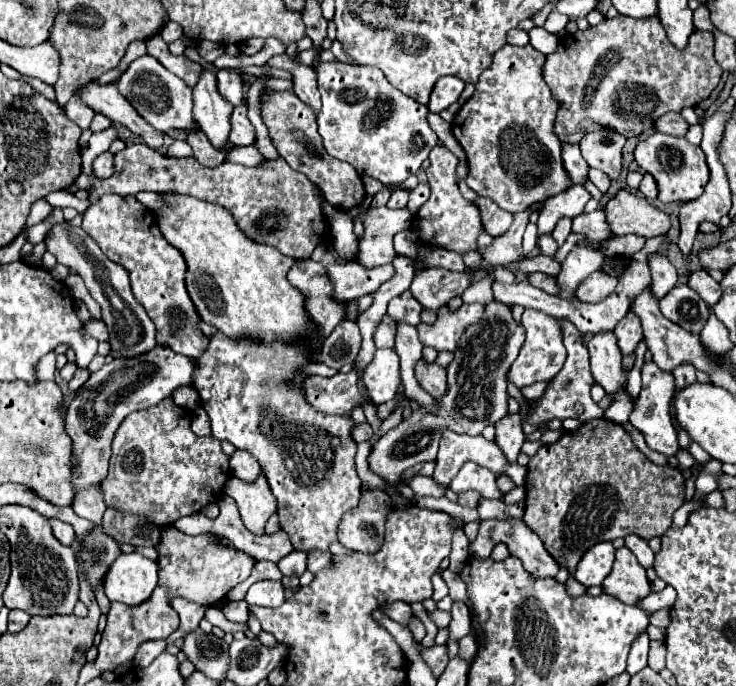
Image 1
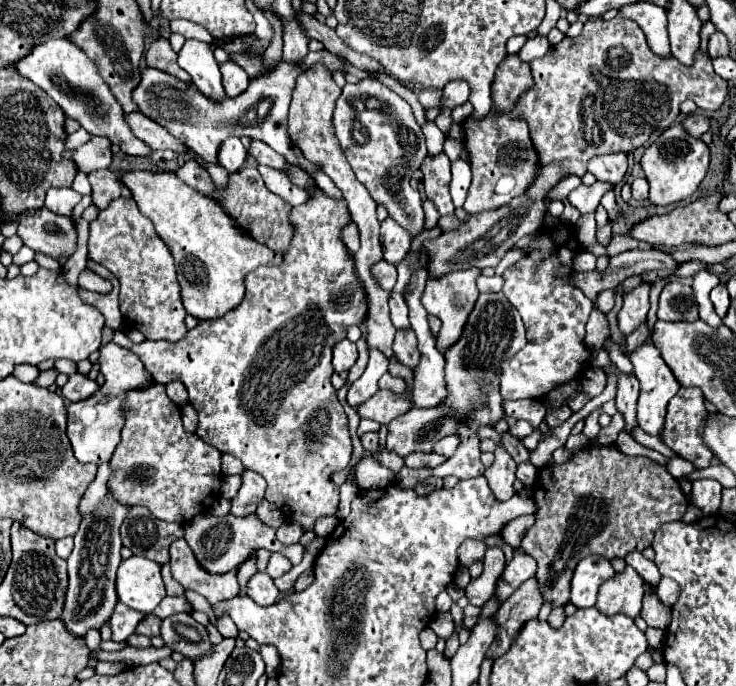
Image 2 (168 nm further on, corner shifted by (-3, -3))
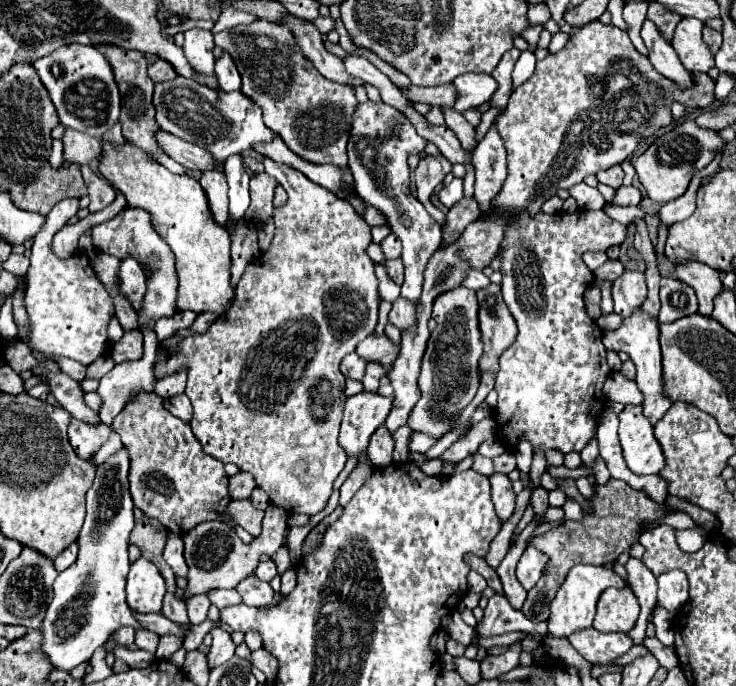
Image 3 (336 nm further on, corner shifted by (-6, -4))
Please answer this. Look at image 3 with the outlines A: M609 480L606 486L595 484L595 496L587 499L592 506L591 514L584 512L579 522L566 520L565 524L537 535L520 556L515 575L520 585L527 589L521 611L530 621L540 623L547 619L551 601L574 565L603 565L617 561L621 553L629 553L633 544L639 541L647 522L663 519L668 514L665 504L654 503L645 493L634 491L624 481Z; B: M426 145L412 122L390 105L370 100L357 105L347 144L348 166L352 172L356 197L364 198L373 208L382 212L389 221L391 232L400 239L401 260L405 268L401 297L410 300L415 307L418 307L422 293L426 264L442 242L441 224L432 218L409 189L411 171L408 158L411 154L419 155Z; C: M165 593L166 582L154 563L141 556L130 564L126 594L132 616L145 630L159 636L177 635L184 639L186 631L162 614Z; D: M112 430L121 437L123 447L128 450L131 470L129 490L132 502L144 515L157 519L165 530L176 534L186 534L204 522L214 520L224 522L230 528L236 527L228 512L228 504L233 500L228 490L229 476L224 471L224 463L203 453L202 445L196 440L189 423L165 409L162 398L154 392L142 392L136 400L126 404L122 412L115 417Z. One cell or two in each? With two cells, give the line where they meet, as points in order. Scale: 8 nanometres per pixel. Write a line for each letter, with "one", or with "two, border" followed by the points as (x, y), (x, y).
A: two, border (530, 544), (543, 552), (547, 556), (548, 561), (538, 580), (527, 590)
B: one
C: two, border (131, 610), (134, 609), (144, 613), (161, 612)
D: one

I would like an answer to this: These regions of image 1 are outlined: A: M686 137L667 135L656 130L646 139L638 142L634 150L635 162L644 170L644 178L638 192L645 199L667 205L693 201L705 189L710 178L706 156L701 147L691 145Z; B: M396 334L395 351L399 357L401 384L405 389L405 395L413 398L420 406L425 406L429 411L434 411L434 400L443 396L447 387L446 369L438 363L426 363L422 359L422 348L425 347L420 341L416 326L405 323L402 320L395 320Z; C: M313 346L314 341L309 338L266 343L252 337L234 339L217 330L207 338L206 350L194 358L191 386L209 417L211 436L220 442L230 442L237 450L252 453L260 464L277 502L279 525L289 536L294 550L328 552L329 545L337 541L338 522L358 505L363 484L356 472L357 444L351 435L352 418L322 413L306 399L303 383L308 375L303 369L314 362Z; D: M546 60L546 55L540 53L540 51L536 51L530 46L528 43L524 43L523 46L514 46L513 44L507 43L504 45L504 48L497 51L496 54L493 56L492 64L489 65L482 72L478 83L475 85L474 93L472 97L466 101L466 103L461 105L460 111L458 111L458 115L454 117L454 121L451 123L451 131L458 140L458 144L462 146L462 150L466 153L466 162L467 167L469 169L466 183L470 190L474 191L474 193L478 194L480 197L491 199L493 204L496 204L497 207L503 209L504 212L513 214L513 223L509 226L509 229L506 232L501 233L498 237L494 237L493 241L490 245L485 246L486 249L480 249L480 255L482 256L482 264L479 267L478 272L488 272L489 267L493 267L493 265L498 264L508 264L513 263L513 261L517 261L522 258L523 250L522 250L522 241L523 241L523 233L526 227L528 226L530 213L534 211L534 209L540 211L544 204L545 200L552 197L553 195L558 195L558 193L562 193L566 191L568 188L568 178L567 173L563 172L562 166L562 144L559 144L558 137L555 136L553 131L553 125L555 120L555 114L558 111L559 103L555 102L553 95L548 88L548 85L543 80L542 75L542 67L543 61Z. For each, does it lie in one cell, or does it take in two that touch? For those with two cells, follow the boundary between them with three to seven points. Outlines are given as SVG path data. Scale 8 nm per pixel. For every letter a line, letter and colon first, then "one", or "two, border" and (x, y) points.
A: two, border (644, 172), (654, 180), (657, 187), (657, 200)
B: two, border (421, 358), (414, 364), (414, 376), (418, 385), (435, 399)
C: one
D: two, border (544, 200), (537, 200), (513, 214)

